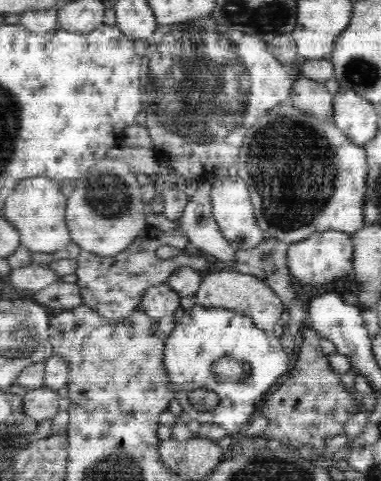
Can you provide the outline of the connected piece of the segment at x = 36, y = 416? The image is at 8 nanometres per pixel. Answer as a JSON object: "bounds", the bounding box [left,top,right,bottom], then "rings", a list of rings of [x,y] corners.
{"bounds":[22,388,60,424],"rings":[[[48,388],[28,390],[24,396],[22,414],[38,424],[43,420],[51,420],[59,412],[60,399],[56,391]]]}

